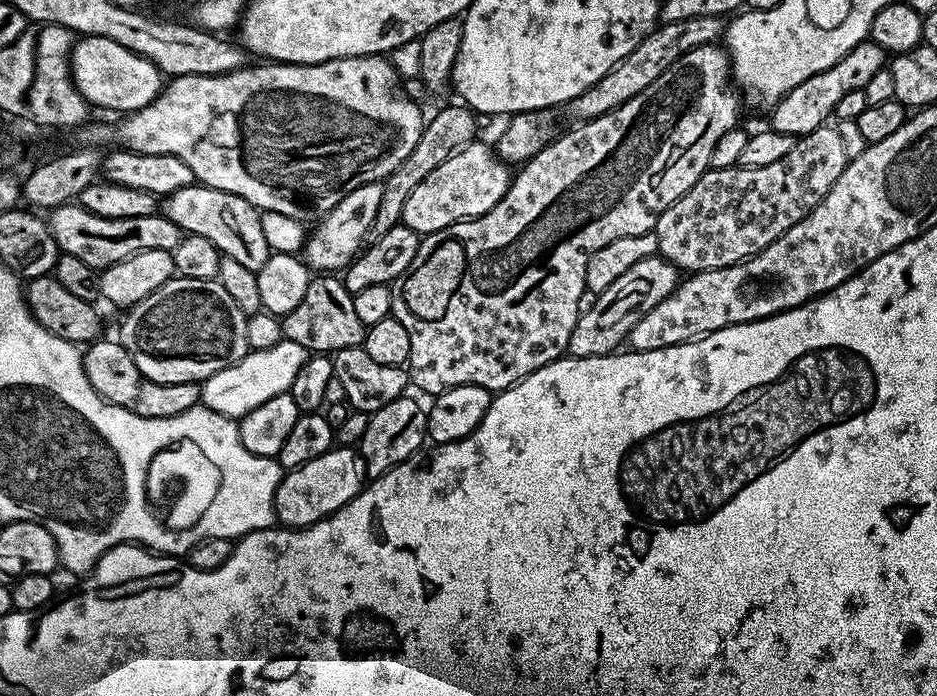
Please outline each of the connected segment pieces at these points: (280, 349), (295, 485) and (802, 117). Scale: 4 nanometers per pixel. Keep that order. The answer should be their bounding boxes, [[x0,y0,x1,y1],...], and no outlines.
[[200,339,309,416],[276,446,362,528],[770,42,886,138]]

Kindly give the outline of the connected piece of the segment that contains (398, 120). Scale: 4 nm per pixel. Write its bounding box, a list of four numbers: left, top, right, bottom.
[116,56,426,220]

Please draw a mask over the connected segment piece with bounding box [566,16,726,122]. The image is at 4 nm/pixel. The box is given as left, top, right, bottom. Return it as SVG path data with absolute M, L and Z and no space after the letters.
M695 16L661 23L655 30L649 31L648 37L641 40L637 48L632 48L628 56L622 57L599 80L595 80L594 86L586 88L582 94L578 94L578 98L568 101L566 111L577 116L575 119L580 122L614 111L618 106L630 102L634 94L642 94L642 90L646 90L646 86L656 81L658 74L665 72L682 54L698 46L716 44L723 37L725 27L724 16Z

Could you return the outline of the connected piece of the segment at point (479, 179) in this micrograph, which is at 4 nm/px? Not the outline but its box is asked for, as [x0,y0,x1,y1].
[400,142,510,234]

